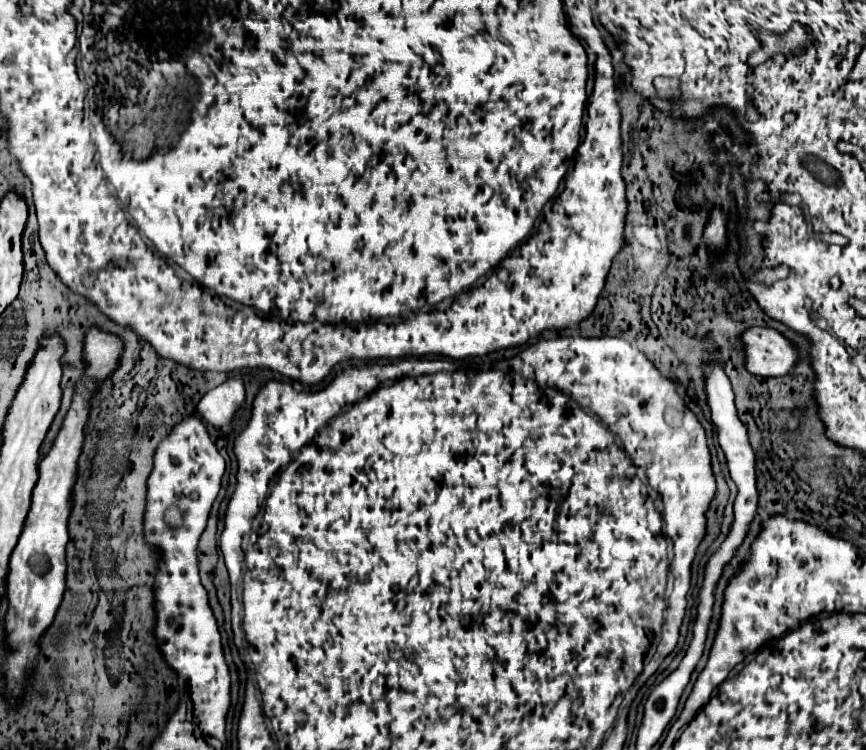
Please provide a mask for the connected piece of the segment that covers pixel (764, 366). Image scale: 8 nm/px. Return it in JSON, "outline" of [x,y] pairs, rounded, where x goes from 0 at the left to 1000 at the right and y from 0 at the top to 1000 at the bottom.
{"outline":[[[868,436],[859,441],[857,452],[861,460],[861,489],[871,500],[901,503],[921,487],[921,463],[896,439]]]}

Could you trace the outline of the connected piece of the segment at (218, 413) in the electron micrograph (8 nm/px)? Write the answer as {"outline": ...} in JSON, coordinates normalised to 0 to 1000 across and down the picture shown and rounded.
{"outline":[[[263,505],[261,511],[252,513],[249,519],[240,521],[226,548],[233,548],[233,559],[245,569],[266,567],[273,548],[282,537],[282,513],[277,505]]]}

